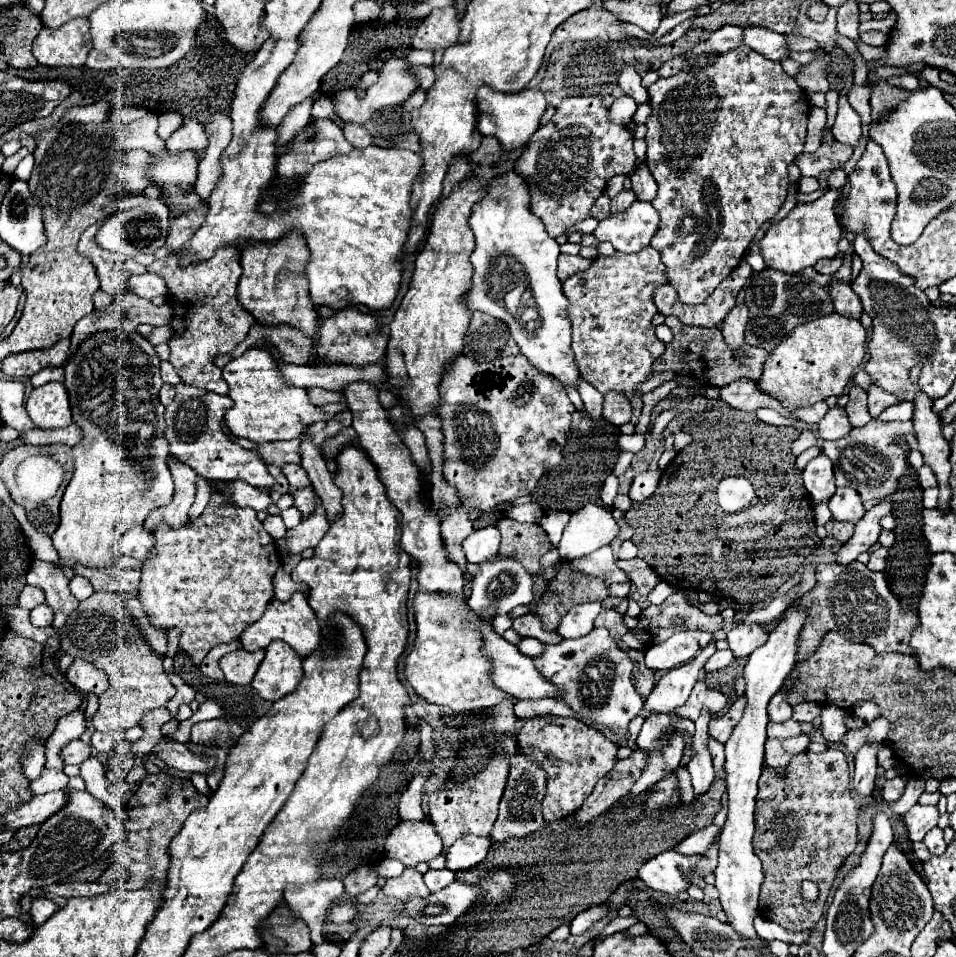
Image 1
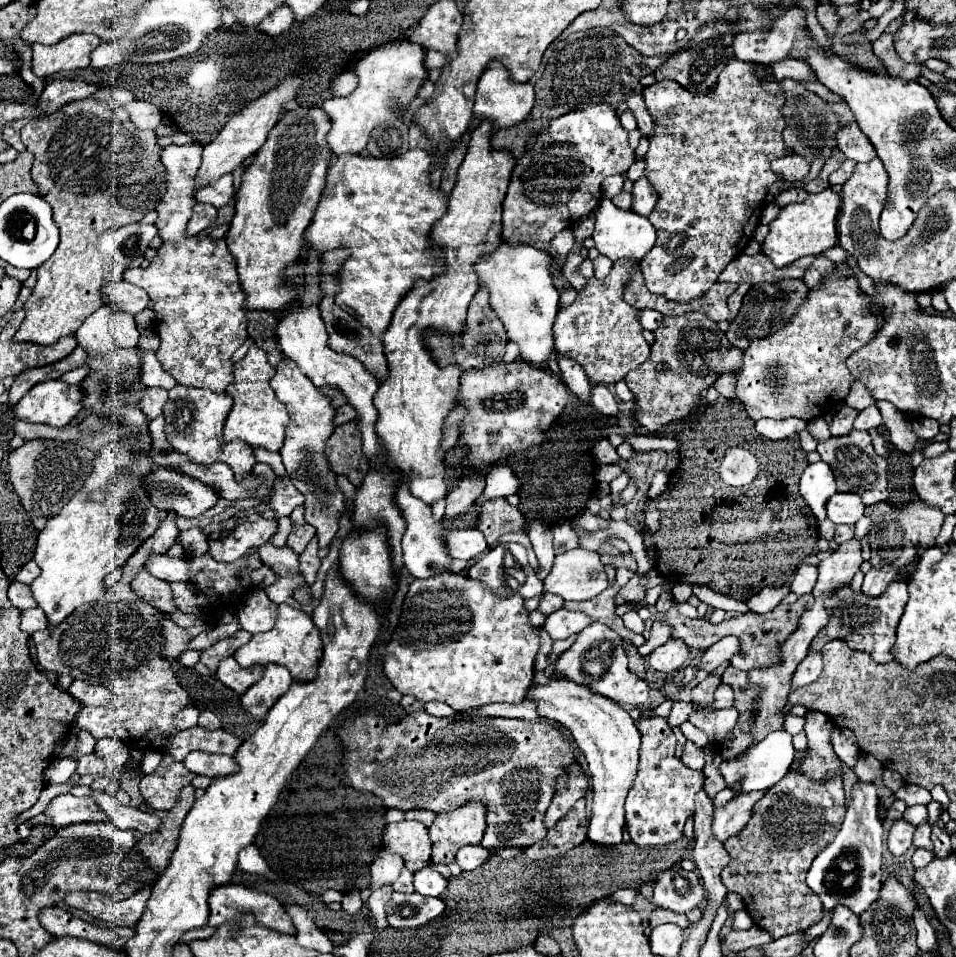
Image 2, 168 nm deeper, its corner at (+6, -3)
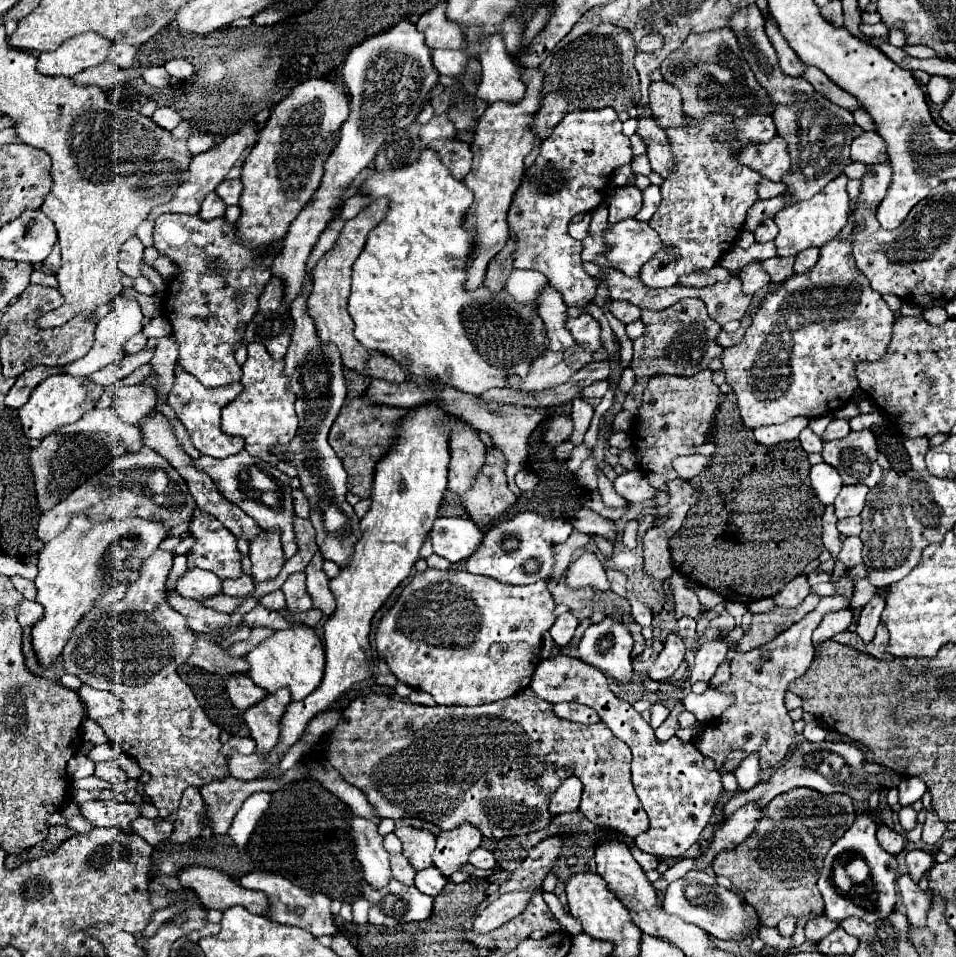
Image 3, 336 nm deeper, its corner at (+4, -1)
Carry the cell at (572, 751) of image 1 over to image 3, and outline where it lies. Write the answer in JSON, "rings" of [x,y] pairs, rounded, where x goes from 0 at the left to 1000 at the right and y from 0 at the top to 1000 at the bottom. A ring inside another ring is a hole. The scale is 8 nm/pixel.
{"rings":[[[603,811],[592,813],[575,834],[575,851],[605,846],[607,832],[609,832],[609,817]]]}

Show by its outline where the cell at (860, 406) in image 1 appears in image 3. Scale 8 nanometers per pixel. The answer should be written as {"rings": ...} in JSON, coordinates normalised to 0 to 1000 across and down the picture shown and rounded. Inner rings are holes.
{"rings":[[[870,439],[868,443],[866,443],[866,447],[862,449],[862,454],[860,454],[860,460],[862,462],[866,462],[866,460],[877,460],[877,458],[883,458],[885,454],[889,451],[889,445],[887,445],[887,439]]]}

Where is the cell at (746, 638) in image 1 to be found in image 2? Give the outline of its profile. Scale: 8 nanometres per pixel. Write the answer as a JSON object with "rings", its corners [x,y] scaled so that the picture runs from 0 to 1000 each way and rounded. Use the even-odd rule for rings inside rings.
{"rings":[[[759,665],[759,667],[751,669],[747,675],[743,675],[741,679],[736,679],[736,683],[732,685],[730,698],[745,704],[753,694],[762,692],[772,681],[772,677],[774,677],[772,667],[770,665]]]}

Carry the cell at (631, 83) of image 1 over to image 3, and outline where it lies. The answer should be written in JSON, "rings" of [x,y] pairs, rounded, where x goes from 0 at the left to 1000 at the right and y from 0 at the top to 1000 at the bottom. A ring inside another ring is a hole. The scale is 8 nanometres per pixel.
{"rings":[[[682,121],[667,123],[667,140],[678,150],[678,165],[682,171],[682,178],[697,186],[705,176],[705,161],[699,153],[699,144],[692,134],[686,134],[686,125]]]}

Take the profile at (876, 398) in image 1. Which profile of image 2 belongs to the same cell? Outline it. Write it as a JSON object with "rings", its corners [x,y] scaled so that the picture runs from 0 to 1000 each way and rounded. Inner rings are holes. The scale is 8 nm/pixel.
{"rings":[[[912,422],[912,424],[908,424],[906,428],[902,428],[902,431],[895,435],[893,447],[895,447],[895,449],[910,449],[910,447],[914,447],[914,445],[921,445],[921,441],[923,441],[921,428],[918,428],[916,422]]]}

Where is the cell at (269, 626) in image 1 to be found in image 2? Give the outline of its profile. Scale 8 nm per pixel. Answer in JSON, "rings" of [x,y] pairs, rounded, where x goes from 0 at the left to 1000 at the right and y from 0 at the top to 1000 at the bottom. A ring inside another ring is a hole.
{"rings":[[[299,631],[291,633],[291,646],[289,646],[289,652],[282,660],[266,662],[262,667],[262,671],[257,671],[245,683],[249,694],[253,694],[255,698],[259,698],[264,694],[274,694],[276,696],[276,694],[287,692],[287,694],[299,696],[303,700],[303,704],[312,711],[328,708],[328,700],[333,696],[335,685],[337,685],[337,669],[335,669],[333,656],[328,656],[328,650],[326,650],[324,642],[320,642],[318,637],[303,635]]]}

